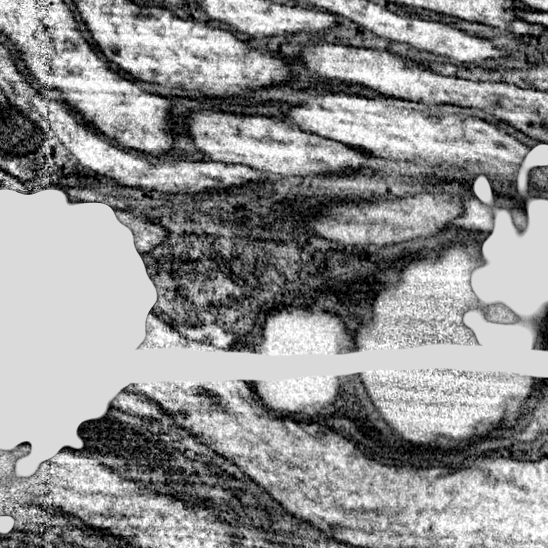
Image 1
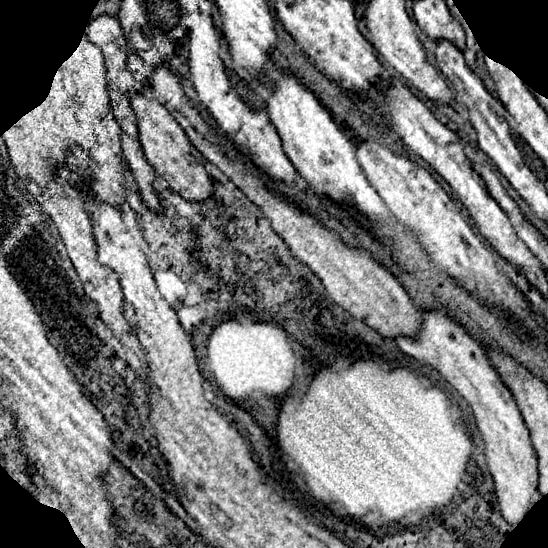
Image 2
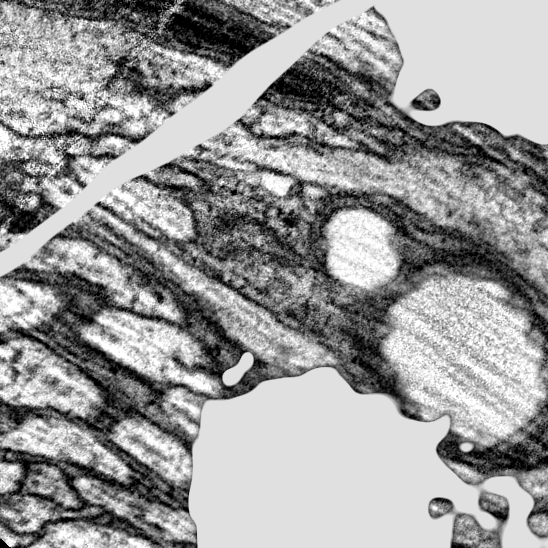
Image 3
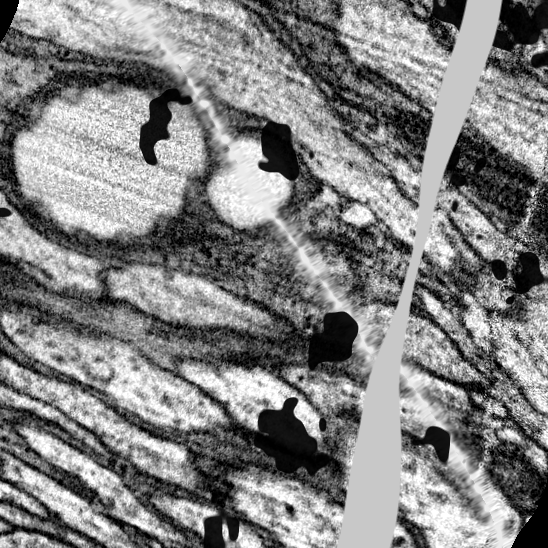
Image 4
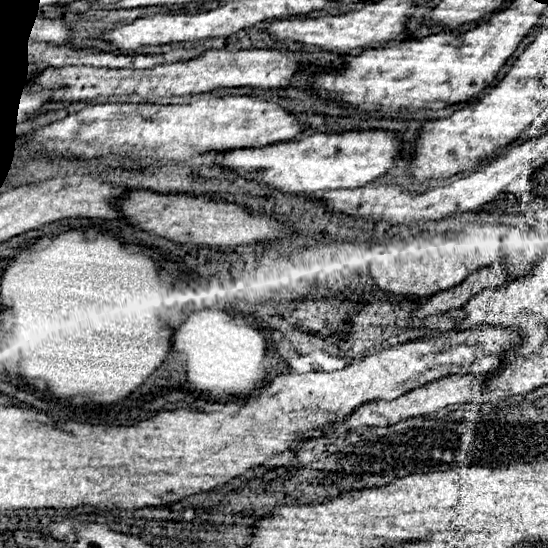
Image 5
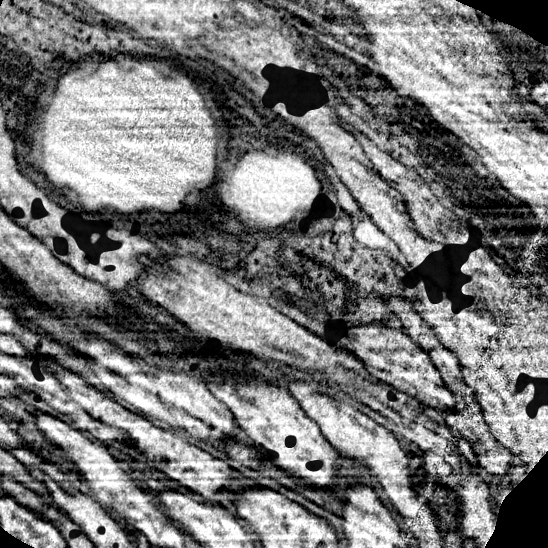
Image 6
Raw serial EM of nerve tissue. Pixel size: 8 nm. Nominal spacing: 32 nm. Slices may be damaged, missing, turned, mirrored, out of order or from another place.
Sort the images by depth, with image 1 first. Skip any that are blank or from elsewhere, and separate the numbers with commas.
1, 5, 4, 2, 3, 6

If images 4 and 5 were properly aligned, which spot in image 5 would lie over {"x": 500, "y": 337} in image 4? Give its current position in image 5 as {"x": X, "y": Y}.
{"x": 500, "y": 308}

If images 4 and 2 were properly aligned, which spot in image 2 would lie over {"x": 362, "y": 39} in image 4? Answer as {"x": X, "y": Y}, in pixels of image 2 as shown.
{"x": 80, "y": 433}

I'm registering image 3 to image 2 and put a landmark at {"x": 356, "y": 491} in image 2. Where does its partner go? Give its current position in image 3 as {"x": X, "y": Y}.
{"x": 508, "y": 326}

